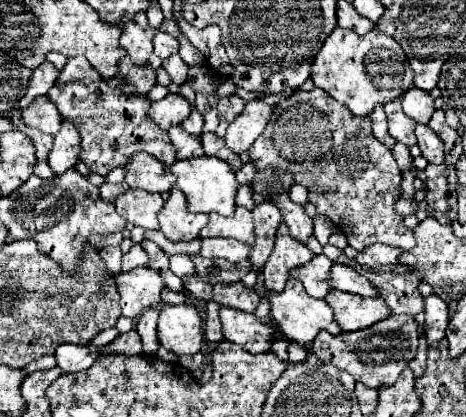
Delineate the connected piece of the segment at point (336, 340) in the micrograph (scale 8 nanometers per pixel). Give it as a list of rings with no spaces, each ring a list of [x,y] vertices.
[[[400,314],[380,320],[370,328],[338,336],[332,336],[322,330],[310,344],[310,352],[314,352],[320,360],[324,360],[324,364],[334,364],[340,370],[350,372],[356,382],[362,382],[368,388],[380,388],[380,386],[392,386],[398,380],[400,372],[416,356],[420,334],[422,334],[420,324],[414,318]]]

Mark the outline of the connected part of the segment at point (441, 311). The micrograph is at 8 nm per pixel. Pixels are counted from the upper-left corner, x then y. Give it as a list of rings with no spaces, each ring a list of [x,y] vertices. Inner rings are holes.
[[[430,294],[424,298],[424,312],[426,312],[426,322],[424,322],[424,336],[428,340],[428,344],[436,344],[446,336],[446,328],[448,328],[448,304],[436,296]]]

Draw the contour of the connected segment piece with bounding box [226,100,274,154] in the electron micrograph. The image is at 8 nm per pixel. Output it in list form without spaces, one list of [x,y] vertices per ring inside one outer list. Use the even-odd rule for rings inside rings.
[[[262,100],[246,102],[244,112],[228,126],[226,146],[236,154],[246,152],[252,146],[252,142],[264,132],[272,112],[274,112],[274,106]]]

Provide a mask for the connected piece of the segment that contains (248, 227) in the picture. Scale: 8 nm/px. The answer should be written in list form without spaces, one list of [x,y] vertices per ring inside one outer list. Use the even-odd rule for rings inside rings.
[[[242,208],[242,210],[236,210],[236,216],[232,216],[232,218],[224,218],[220,214],[210,214],[210,222],[202,228],[202,236],[236,238],[248,246],[254,246],[252,212]]]

